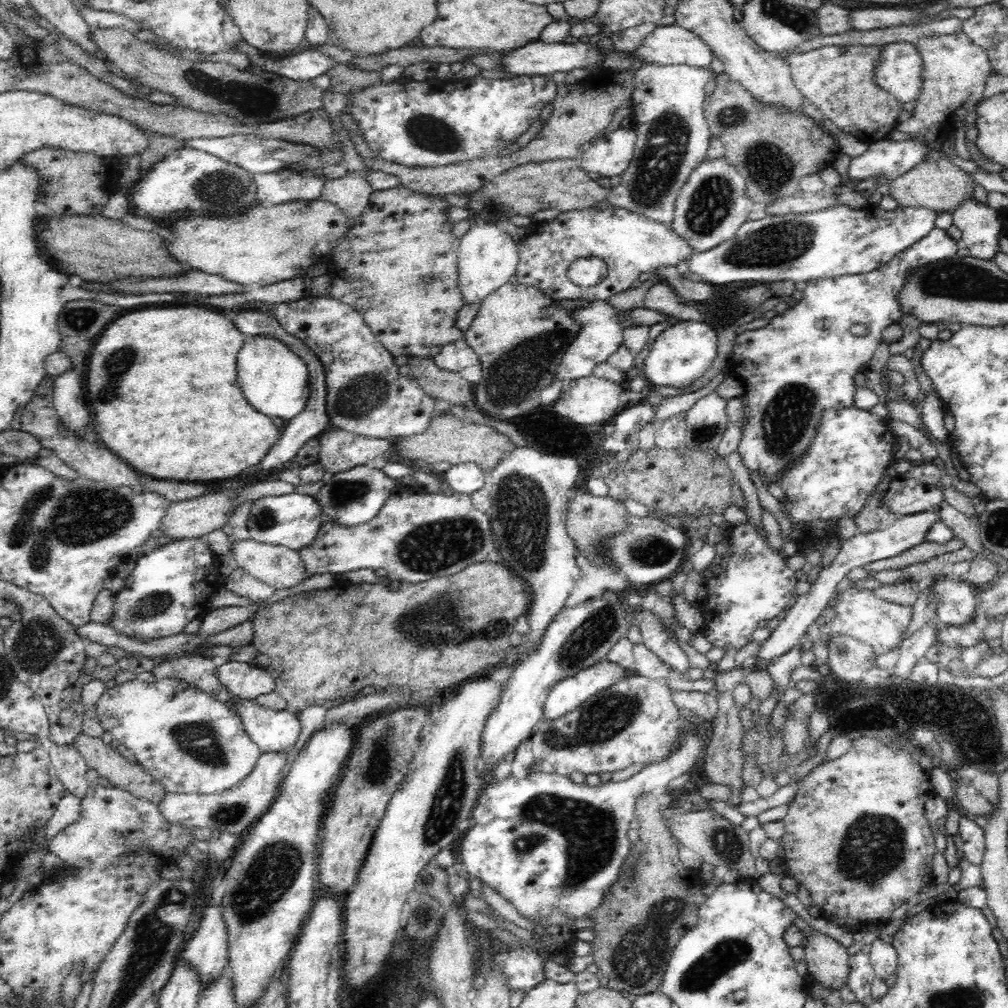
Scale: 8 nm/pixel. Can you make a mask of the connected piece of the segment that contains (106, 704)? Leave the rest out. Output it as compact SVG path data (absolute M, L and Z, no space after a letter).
M160 678L154 679L152 682L134 679L126 683L116 684L111 689L105 689L97 702L96 712L105 731L111 734L113 740L117 740L120 743L121 749L138 764L141 764L148 774L160 781L166 792L174 792L176 794L218 794L218 792L224 792L224 790L236 786L238 782L242 782L254 770L258 758L263 754L248 736L247 730L244 729L242 713L238 710L238 699L232 699L230 702L220 702L219 699L212 698L211 695L207 695L179 678Z

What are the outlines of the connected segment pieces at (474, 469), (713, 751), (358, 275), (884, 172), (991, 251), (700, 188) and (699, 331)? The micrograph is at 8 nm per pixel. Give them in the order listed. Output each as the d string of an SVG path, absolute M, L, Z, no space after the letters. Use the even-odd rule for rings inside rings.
M474 462L457 463L440 475L458 494L472 495L484 486L484 474Z
M732 692L718 694L717 697L718 712L713 720L713 733L710 738L710 745L704 759L704 772L708 776L710 783L723 784L730 787L730 794L727 800L730 806L736 808L742 804L742 786L745 785L741 777L741 768L743 767L743 743L744 729L740 721L738 707L734 702Z
M398 185L391 189L374 191L369 198L366 210L360 214L354 224L349 228L338 244L328 255L327 264L329 269L326 274L332 277L332 288L328 290L328 297L340 299L340 302L354 307L362 315L362 318L368 323L369 329L374 333L377 340L385 346L388 352L391 352L394 357L404 354L407 357L428 357L432 346L440 346L440 344L448 344L455 340L462 339L464 333L455 325L456 314L464 306L464 297L461 296L459 287L459 272L458 272L458 253L460 238L457 238L452 233L454 223L447 220L447 205L444 200L444 195L441 196L428 196L414 192L409 188Z
M888 138L869 144L868 149L852 158L848 167L851 179L876 178L877 181L891 181L919 165L930 150L924 143L893 141Z
M974 197L961 202L953 210L953 224L962 231L961 240L973 258L994 261L998 236L1003 230L999 212Z
M706 159L692 171L675 202L671 227L689 244L695 253L712 250L721 242L732 238L738 227L748 220L748 214L757 205L746 194L745 178L725 159Z
M693 319L678 320L668 325L651 344L648 356L640 369L640 375L647 380L649 388L674 386L684 388L694 384L712 366L716 358L718 334L715 328L705 322Z

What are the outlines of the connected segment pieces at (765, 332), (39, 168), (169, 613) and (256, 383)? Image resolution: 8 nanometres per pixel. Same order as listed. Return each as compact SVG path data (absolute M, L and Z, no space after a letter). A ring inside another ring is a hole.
M933 228L924 238L896 254L891 262L877 270L831 279L809 280L803 290L803 298L794 307L776 314L762 328L746 330L735 336L730 369L745 381L746 390L745 414L742 415L741 422L743 431L737 451L750 472L758 470L764 474L764 480L768 484L778 484L788 469L803 460L819 430L822 412L853 406L858 388L854 384L854 376L865 372L876 347L882 341L882 330L890 324L898 323L903 314L897 304L897 292L904 286L908 273L926 263L953 258L957 250L958 243L946 230ZM856 324L865 324L869 330L867 334L854 335L850 328Z
M38 149L24 154L17 164L34 168L41 180L41 197L55 214L100 215L110 196L117 192L121 163L119 157L100 156L94 153L77 153L64 149Z
M202 537L180 538L178 540L174 540L174 542L170 542L170 544L164 544L164 546L160 546L160 548L149 550L141 557L137 557L135 562L136 568L134 568L131 574L126 577L126 586L124 586L120 592L116 594L116 598L114 598L114 614L112 614L112 618L110 618L110 620L107 620L108 624L110 624L110 628L112 628L114 632L120 632L121 636L133 637L133 640L158 640L163 636L168 637L180 633L187 623L192 622L194 618L201 615L201 613L207 608L211 595L213 595L220 585L222 585L222 578L218 576L218 572L221 571L219 561L220 556L210 549L206 538Z
M249 335L244 339L244 346L238 352L238 384L246 396L246 400L272 418L283 418L289 422L306 408L311 393L310 372L308 365L291 347L287 347L273 335Z

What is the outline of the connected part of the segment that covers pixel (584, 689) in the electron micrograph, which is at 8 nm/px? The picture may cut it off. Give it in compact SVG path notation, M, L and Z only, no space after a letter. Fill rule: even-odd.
M604 660L584 668L574 676L563 678L547 694L543 708L545 720L555 721L574 712L588 697L612 686L619 679L630 677L634 669Z

